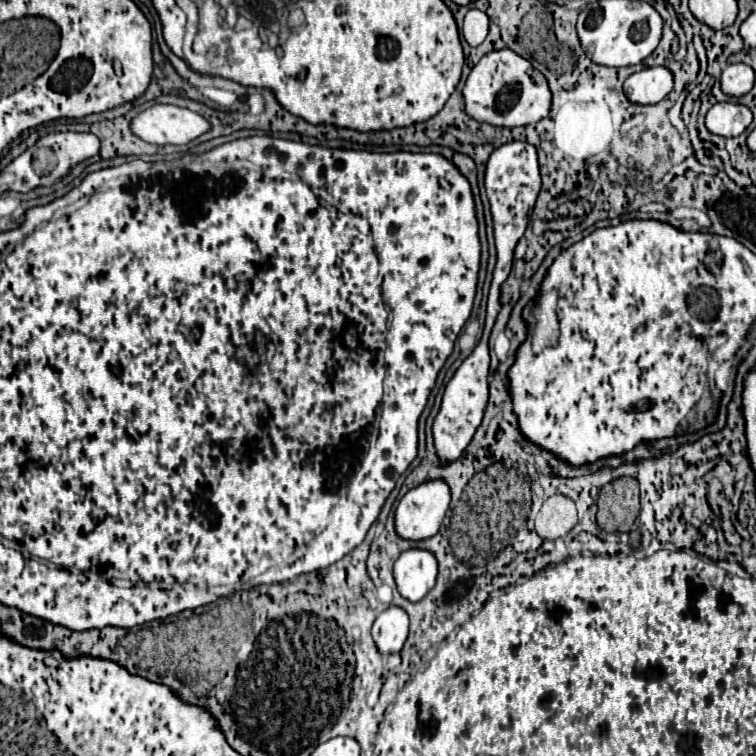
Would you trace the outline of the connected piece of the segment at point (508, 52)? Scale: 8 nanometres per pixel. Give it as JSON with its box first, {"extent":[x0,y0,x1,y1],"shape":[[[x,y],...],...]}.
{"extent":[463,47,551,127],"shape":[[[505,47],[503,55],[483,55],[481,61],[471,69],[465,87],[463,87],[467,115],[479,123],[501,125],[501,127],[519,127],[531,125],[545,119],[551,111],[551,89],[541,75],[527,59],[517,55],[513,49]]]}

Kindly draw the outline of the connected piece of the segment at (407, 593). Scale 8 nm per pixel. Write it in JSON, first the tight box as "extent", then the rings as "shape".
{"extent":[393,549,437,601],"shape":[[[427,549],[403,551],[395,561],[393,575],[399,593],[409,601],[419,601],[435,585],[437,559]]]}

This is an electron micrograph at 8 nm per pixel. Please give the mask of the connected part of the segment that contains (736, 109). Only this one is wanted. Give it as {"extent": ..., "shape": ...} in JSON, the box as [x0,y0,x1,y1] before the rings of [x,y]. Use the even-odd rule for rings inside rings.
{"extent":[707,103,753,137],"shape":[[[715,103],[707,113],[707,129],[721,137],[741,135],[753,121],[753,113],[741,103]]]}

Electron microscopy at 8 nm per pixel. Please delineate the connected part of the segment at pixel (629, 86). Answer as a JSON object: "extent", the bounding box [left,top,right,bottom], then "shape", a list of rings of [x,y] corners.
{"extent":[623,65,673,105],"shape":[[[663,65],[645,67],[627,79],[623,89],[629,101],[639,105],[653,105],[673,91],[673,73]]]}

